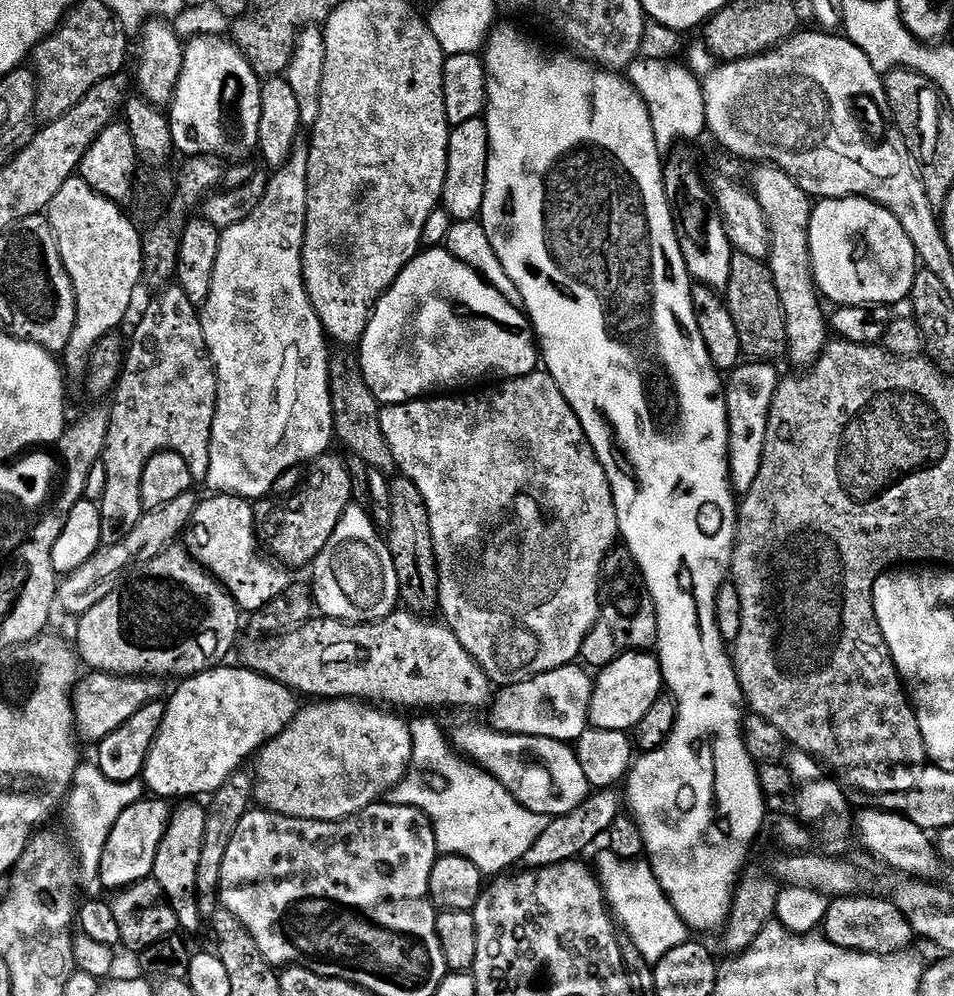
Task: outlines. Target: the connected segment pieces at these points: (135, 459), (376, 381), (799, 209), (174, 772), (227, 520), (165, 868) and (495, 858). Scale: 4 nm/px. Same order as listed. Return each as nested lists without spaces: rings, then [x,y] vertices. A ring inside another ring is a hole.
[[[168,286],[163,289],[148,304],[148,309],[144,312],[144,317],[140,320],[140,325],[136,328],[136,333],[132,336],[132,345],[127,345],[126,359],[122,364],[122,372],[115,389],[116,405],[111,405],[110,415],[108,418],[108,433],[106,434],[106,446],[102,457],[102,469],[104,468],[104,497],[99,497],[98,503],[100,513],[102,514],[102,541],[104,544],[113,544],[114,542],[122,542],[122,538],[126,538],[126,534],[130,534],[130,530],[134,530],[134,526],[138,526],[140,517],[145,511],[145,506],[140,501],[140,487],[142,486],[142,470],[146,470],[146,462],[150,462],[150,458],[159,452],[177,452],[182,454],[182,458],[186,458],[186,462],[194,470],[194,476],[197,481],[207,481],[210,474],[210,438],[212,437],[212,427],[214,426],[214,414],[216,413],[216,395],[218,394],[218,386],[216,385],[216,367],[212,364],[212,357],[208,355],[208,347],[204,341],[204,331],[200,325],[200,317],[198,315],[197,305],[190,302],[190,298],[186,298],[186,294],[179,286]]]
[[[438,247],[421,251],[415,256],[404,267],[397,280],[388,287],[388,292],[376,303],[376,309],[372,311],[372,317],[366,326],[364,339],[358,345],[358,359],[360,369],[364,371],[366,386],[370,386],[374,398],[380,405],[387,406],[390,404],[405,404],[408,400],[428,398],[433,394],[452,394],[457,390],[468,390],[471,389],[468,388],[471,384],[480,384],[483,380],[503,382],[535,372],[538,368],[538,341],[527,315],[517,305],[511,304],[506,298],[502,298],[502,294],[498,294],[498,290],[491,288],[473,268],[458,262],[447,250]]]
[[[760,162],[755,165],[756,168],[752,172],[752,184],[750,183],[751,191],[754,193],[756,201],[762,206],[764,211],[764,222],[766,225],[767,235],[770,237],[770,243],[768,245],[768,254],[766,257],[766,263],[768,269],[772,272],[772,277],[774,282],[778,286],[778,294],[782,298],[782,306],[784,307],[784,313],[786,314],[786,334],[788,335],[788,351],[786,353],[787,359],[792,359],[794,363],[797,364],[797,369],[804,370],[809,366],[816,363],[816,359],[824,353],[825,344],[829,343],[830,340],[830,324],[826,319],[826,312],[824,316],[825,305],[822,303],[822,297],[819,292],[816,291],[816,278],[812,274],[812,259],[810,258],[810,246],[808,245],[808,231],[810,230],[810,218],[812,217],[812,210],[814,207],[813,197],[809,196],[807,192],[802,190],[802,186],[797,182],[797,180],[790,174],[786,174],[786,170],[779,168],[777,164],[770,164],[767,162]]]
[[[217,666],[210,668],[206,672],[199,672],[198,675],[181,679],[179,683],[177,683],[180,685],[177,686],[176,693],[172,696],[172,701],[167,701],[164,717],[162,718],[162,726],[154,738],[154,746],[150,750],[150,754],[144,763],[142,783],[153,797],[173,798],[172,796],[184,796],[180,798],[200,798],[203,792],[205,792],[205,794],[217,792],[234,773],[241,771],[241,769],[245,767],[244,763],[246,763],[248,759],[249,763],[265,744],[268,744],[278,734],[282,734],[286,730],[286,726],[296,717],[298,711],[298,703],[296,704],[296,700],[298,700],[298,696],[291,688],[287,688],[285,684],[279,684],[278,681],[272,680],[269,676],[261,676],[260,673],[253,672],[250,668],[243,666],[237,666],[237,668],[228,667],[229,666]]]
[[[212,494],[209,497],[209,500],[201,499],[196,505],[196,513],[192,515],[192,523],[186,533],[186,547],[201,568],[211,572],[228,589],[240,609],[248,614],[259,613],[288,589],[289,569],[260,557],[256,516],[249,501],[241,496]]]
[[[184,802],[172,814],[166,834],[158,846],[158,858],[154,862],[152,876],[162,886],[165,897],[172,905],[177,925],[188,932],[196,932],[202,923],[200,898],[196,895],[198,882],[198,858],[202,858],[202,838],[206,834],[206,808],[200,802]]]
[[[413,719],[410,727],[412,757],[404,779],[390,793],[391,803],[422,810],[422,814],[426,814],[426,818],[432,823],[437,849],[443,855],[461,856],[474,862],[474,866],[478,866],[478,870],[483,872],[485,877],[499,877],[504,874],[499,872],[514,867],[516,863],[519,865],[526,850],[530,850],[530,846],[538,842],[542,830],[546,830],[549,817],[526,810],[526,806],[519,804],[491,774],[457,754],[446,732],[443,732],[434,721]]]

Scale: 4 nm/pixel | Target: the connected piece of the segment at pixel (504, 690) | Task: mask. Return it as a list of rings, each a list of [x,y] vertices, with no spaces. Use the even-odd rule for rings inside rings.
[[[575,663],[538,674],[529,680],[501,687],[495,693],[491,705],[492,721],[490,727],[494,732],[507,732],[510,736],[537,736],[575,742],[590,727],[588,711],[592,701],[593,677],[583,667],[576,668]]]

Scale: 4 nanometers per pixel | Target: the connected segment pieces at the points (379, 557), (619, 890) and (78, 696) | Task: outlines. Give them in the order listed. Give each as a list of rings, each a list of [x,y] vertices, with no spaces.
[[[356,502],[349,504],[338,524],[334,526],[334,532],[330,534],[330,542],[326,542],[322,554],[318,554],[318,558],[312,561],[310,591],[321,617],[329,620],[342,620],[345,624],[374,624],[378,620],[385,620],[397,611],[400,600],[400,583],[381,529],[372,519],[369,509],[359,508],[358,504]]]
[[[610,850],[603,851],[596,856],[594,872],[603,887],[606,902],[619,927],[621,929],[624,927],[628,931],[627,939],[638,950],[638,954],[642,954],[642,958],[646,958],[648,964],[655,966],[663,956],[670,954],[670,950],[689,943],[690,929],[672,905],[672,899],[664,893],[662,886],[656,881],[654,870],[647,859],[623,860]]]
[[[93,671],[88,675],[85,675],[74,689],[76,728],[81,741],[104,740],[106,734],[118,730],[118,726],[122,726],[122,722],[126,722],[126,718],[138,714],[138,710],[142,710],[142,706],[157,703],[164,692],[165,681],[160,678],[110,676],[107,672],[98,671]]]

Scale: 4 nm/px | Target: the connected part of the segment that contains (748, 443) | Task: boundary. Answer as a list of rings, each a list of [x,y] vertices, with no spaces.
[[[744,362],[731,373],[726,384],[728,397],[728,415],[730,427],[728,430],[728,475],[732,478],[733,489],[743,494],[754,486],[754,478],[758,478],[758,466],[762,466],[762,452],[766,446],[766,428],[772,410],[772,403],[776,397],[776,391],[782,379],[781,373],[776,373],[771,363],[768,362]]]

